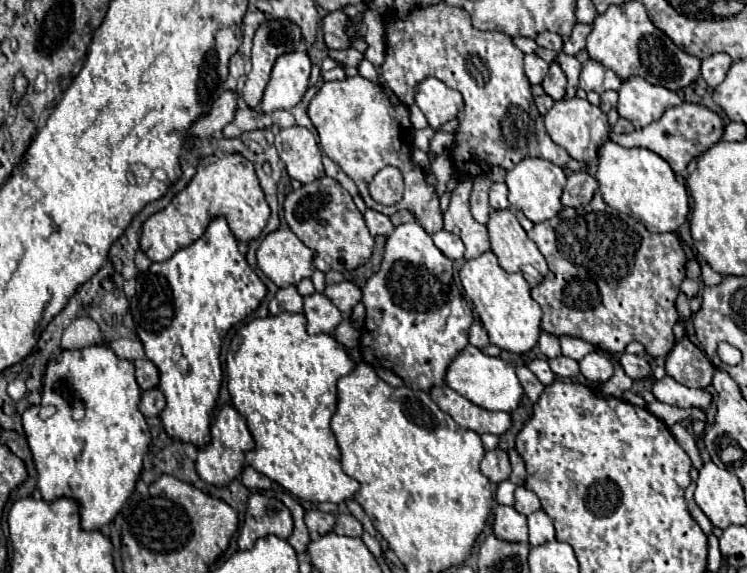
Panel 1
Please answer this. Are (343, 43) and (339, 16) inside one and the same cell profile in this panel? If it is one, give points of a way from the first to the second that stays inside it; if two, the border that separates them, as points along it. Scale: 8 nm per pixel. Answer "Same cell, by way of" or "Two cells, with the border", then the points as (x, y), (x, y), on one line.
Same cell, by way of (342, 36)

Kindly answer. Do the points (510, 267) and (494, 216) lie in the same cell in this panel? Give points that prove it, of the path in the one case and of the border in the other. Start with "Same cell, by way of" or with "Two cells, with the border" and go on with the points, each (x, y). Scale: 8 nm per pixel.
Same cell, by way of (504, 260)

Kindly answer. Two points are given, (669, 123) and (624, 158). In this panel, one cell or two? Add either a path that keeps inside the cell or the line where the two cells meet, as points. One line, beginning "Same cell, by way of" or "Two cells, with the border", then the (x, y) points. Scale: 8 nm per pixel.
Two cells, with the border (610, 138), (623, 147), (650, 149), (669, 163), (671, 169), (676, 174)

